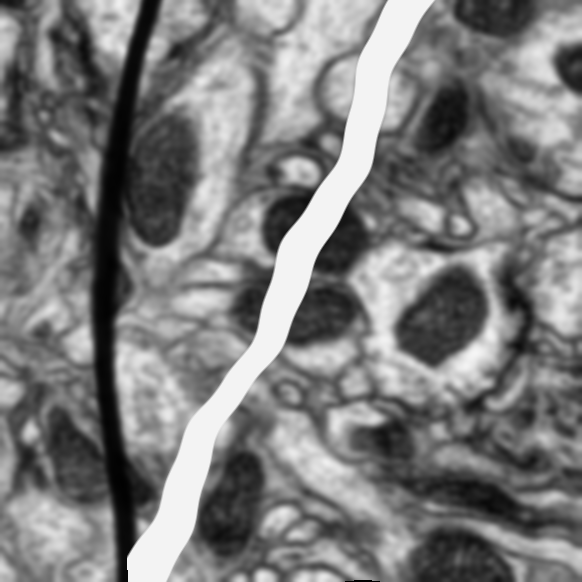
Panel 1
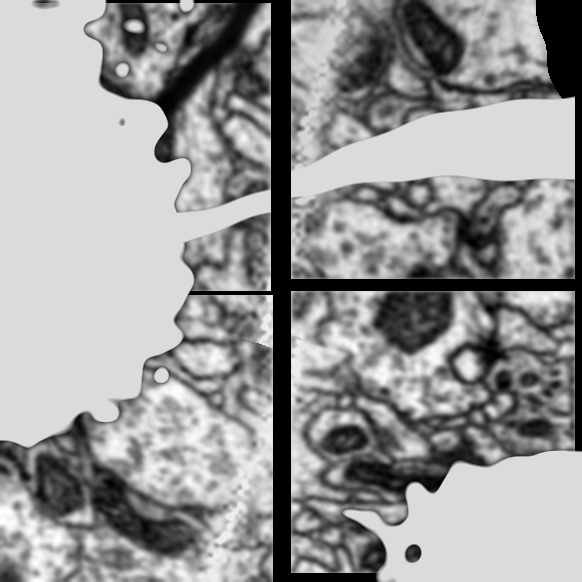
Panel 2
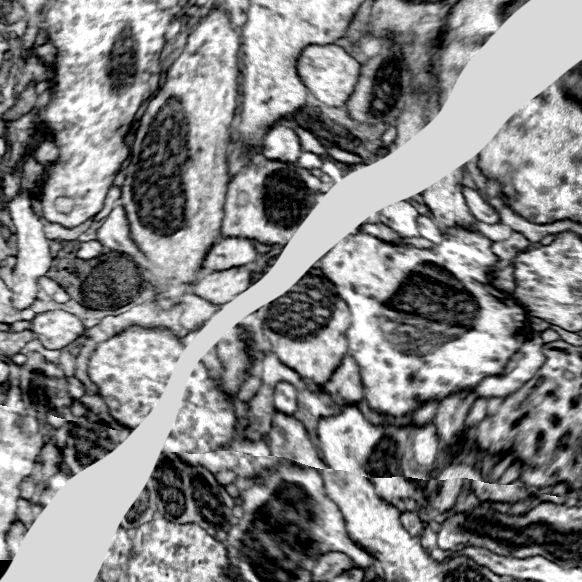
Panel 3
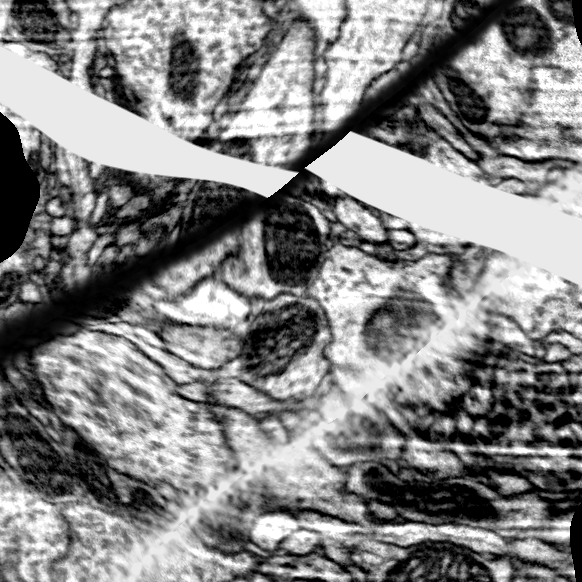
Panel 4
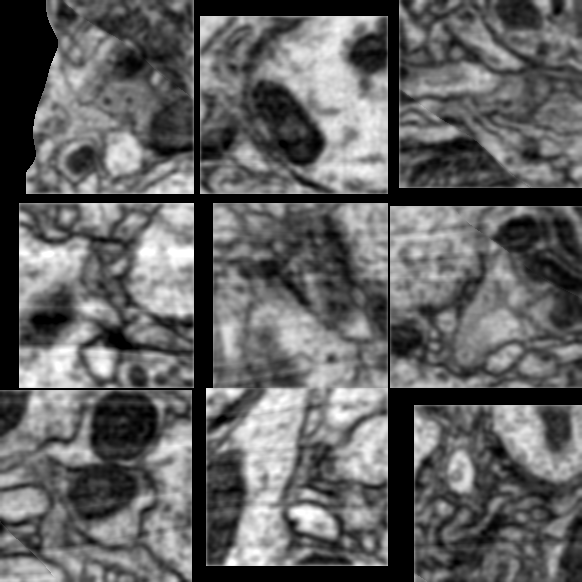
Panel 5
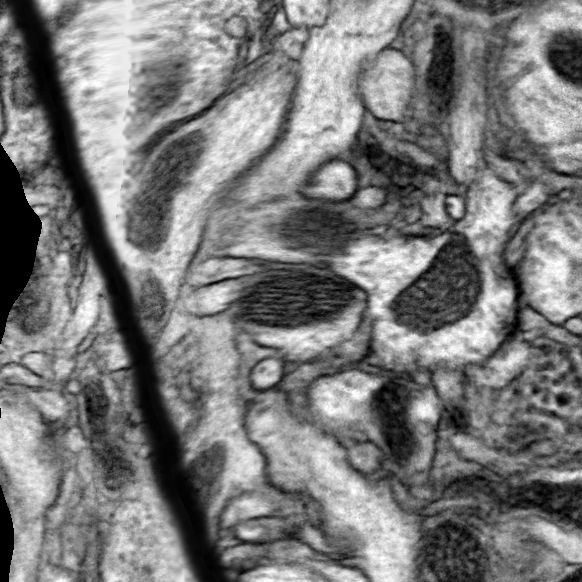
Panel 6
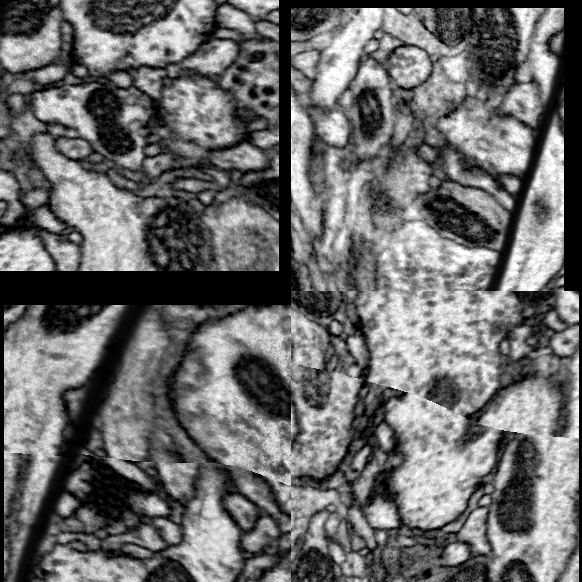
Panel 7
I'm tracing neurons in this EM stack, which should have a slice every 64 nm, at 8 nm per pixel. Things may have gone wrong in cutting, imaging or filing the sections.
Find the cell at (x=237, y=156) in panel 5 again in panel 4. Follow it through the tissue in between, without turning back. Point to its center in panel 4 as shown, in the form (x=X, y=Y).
(x=438, y=123)

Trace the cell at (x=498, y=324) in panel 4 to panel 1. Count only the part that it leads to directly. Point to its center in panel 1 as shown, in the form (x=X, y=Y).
(x=567, y=350)

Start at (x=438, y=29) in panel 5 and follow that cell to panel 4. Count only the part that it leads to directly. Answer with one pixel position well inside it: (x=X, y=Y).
(x=442, y=432)

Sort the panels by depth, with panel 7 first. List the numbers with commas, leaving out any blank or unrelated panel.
7, 6, 3, 1, 4, 2, 5

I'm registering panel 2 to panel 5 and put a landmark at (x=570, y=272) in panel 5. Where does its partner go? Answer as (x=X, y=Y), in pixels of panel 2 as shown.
(x=382, y=471)

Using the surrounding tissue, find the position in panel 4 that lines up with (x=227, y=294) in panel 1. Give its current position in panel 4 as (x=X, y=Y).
(x=241, y=341)

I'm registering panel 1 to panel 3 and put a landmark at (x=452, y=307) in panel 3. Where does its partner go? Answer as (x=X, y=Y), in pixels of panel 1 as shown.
(x=464, y=313)

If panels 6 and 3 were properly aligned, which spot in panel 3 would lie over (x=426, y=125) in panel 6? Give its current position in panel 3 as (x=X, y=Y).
(x=369, y=115)

